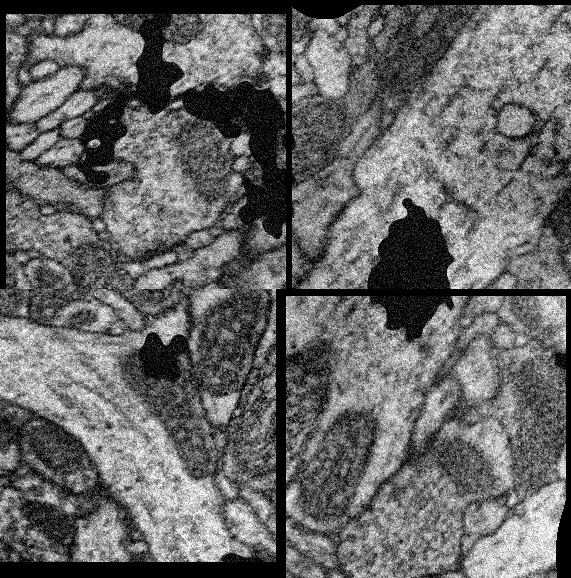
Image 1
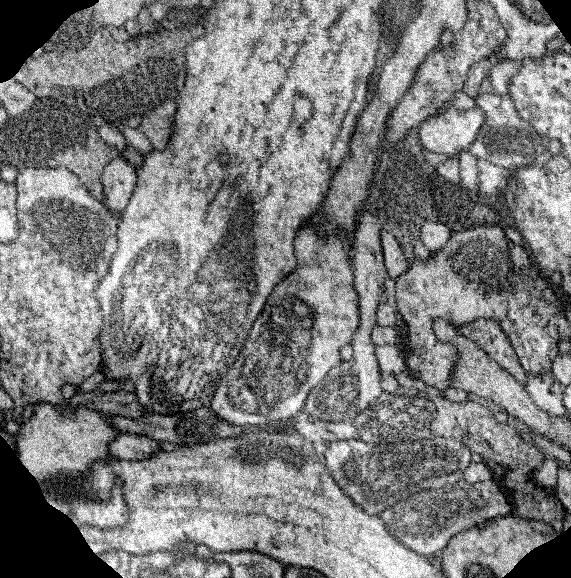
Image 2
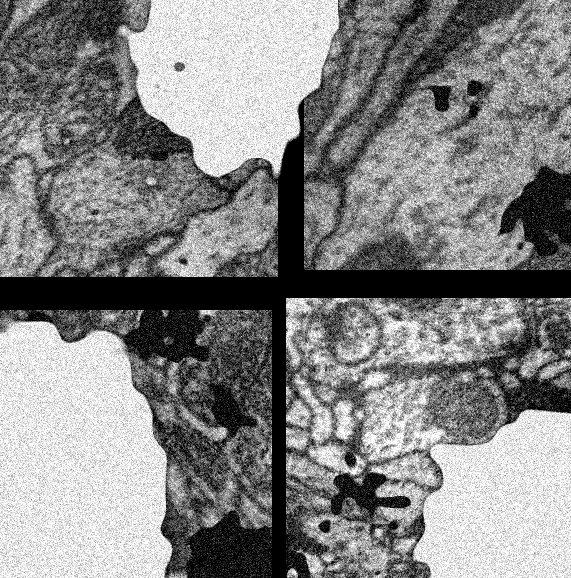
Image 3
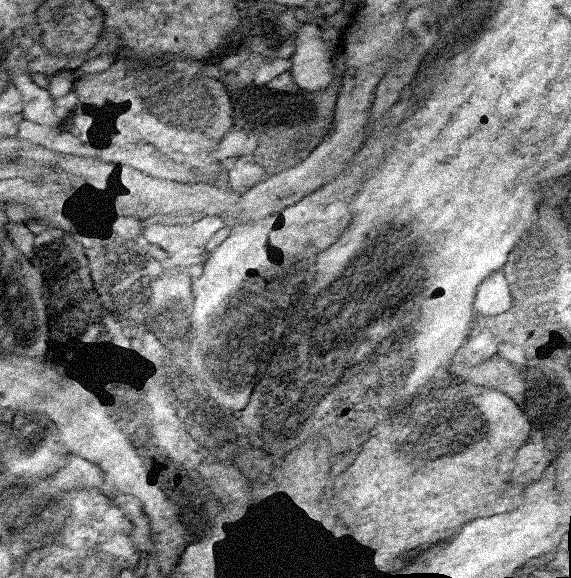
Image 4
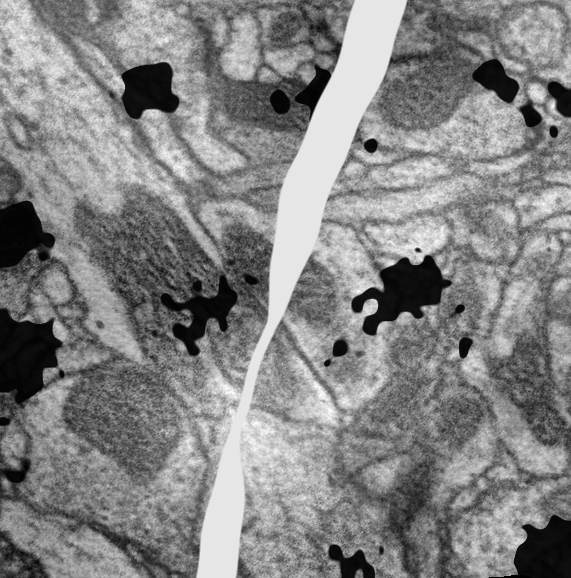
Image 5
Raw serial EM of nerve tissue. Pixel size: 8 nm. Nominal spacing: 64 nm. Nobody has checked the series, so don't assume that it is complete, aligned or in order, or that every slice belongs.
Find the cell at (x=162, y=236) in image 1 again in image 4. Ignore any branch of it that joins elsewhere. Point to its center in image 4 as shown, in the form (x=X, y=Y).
(x=155, y=99)

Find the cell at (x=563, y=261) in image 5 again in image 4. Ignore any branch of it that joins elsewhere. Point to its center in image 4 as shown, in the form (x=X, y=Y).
(x=23, y=240)

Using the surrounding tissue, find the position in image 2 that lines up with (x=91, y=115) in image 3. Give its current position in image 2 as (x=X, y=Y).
(x=138, y=278)

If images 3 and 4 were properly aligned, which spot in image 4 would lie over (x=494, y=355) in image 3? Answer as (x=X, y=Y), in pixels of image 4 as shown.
(x=212, y=54)

